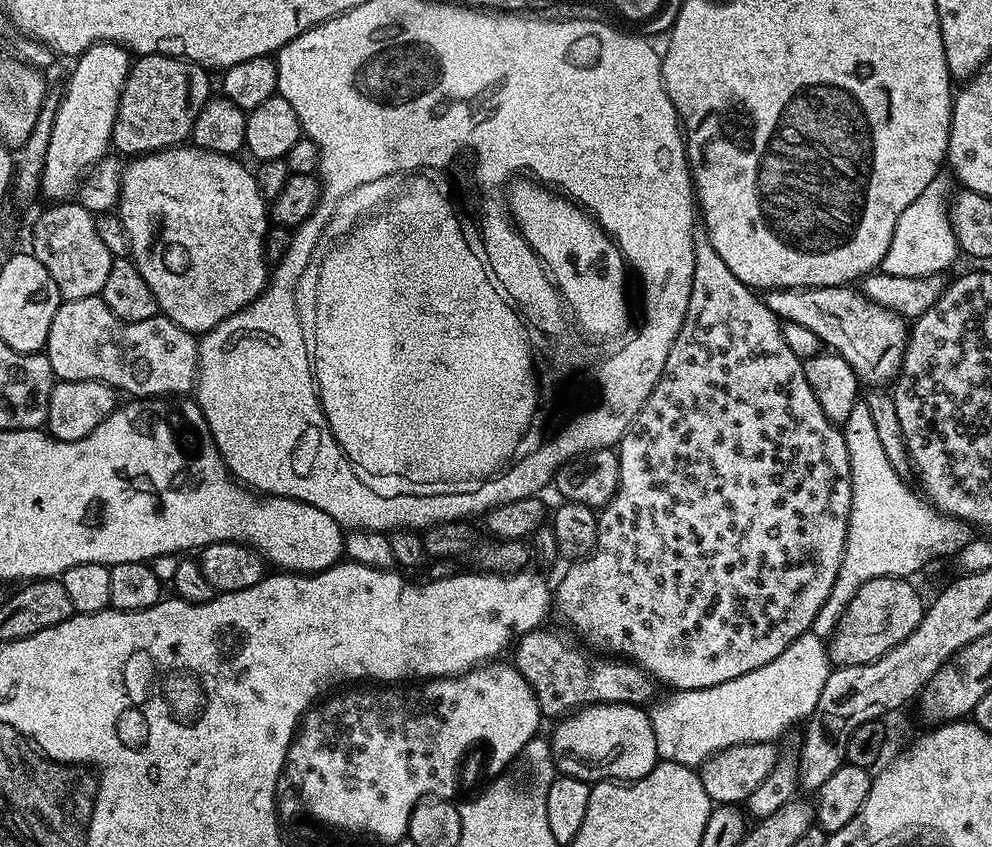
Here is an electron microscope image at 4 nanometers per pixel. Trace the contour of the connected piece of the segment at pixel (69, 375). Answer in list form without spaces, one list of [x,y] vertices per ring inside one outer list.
[[[100,295],[60,303],[54,322],[50,322],[46,355],[57,381],[97,380],[121,393],[129,392],[127,395],[132,398],[168,398],[164,396],[184,396],[187,392],[189,395],[196,387],[196,374],[200,370],[200,345],[193,333],[163,314],[146,318],[146,322],[122,322]]]

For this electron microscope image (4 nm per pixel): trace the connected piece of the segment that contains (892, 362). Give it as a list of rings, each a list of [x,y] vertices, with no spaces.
[[[855,287],[769,288],[762,299],[777,320],[793,320],[807,326],[821,345],[846,358],[857,377],[867,385],[883,385],[883,380],[891,381],[899,372],[906,343],[906,320],[868,300]]]

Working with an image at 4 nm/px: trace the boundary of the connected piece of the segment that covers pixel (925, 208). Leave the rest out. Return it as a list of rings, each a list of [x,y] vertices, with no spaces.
[[[938,178],[902,210],[898,226],[894,226],[894,238],[890,250],[886,250],[882,270],[886,274],[901,275],[903,278],[939,277],[958,257],[954,230],[948,217],[950,187],[944,178]]]

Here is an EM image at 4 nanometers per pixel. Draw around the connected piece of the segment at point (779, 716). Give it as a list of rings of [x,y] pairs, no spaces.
[[[857,402],[854,410],[850,410],[850,418],[846,418],[842,425],[844,441],[846,442],[846,454],[850,454],[850,470],[852,471],[852,506],[850,508],[850,522],[848,523],[848,533],[846,534],[846,546],[844,547],[844,557],[842,558],[842,566],[838,566],[838,578],[834,578],[834,586],[830,590],[830,598],[826,598],[826,602],[822,602],[822,610],[818,610],[818,618],[814,618],[811,629],[804,632],[794,642],[790,642],[790,646],[786,646],[786,650],[782,650],[782,654],[778,654],[778,658],[774,658],[774,662],[766,662],[766,666],[758,666],[758,670],[750,670],[750,674],[742,674],[742,678],[734,678],[730,682],[722,682],[718,686],[710,686],[709,688],[699,688],[698,690],[690,690],[689,692],[680,690],[675,693],[673,700],[664,700],[656,709],[651,709],[650,715],[654,728],[654,737],[657,743],[657,754],[661,761],[669,760],[675,764],[684,764],[688,768],[696,768],[703,765],[709,757],[720,753],[727,748],[734,747],[736,744],[757,744],[758,742],[776,742],[779,736],[783,734],[787,728],[792,728],[796,723],[807,721],[812,715],[814,706],[818,706],[818,698],[822,695],[822,686],[826,686],[826,678],[830,671],[830,657],[828,654],[828,644],[820,641],[816,636],[831,637],[839,626],[840,619],[844,611],[850,606],[850,600],[854,598],[854,594],[866,582],[870,582],[874,578],[882,578],[883,576],[898,576],[901,578],[915,577],[915,572],[920,572],[927,566],[931,560],[944,560],[947,556],[952,558],[959,557],[960,553],[974,539],[974,532],[971,527],[964,524],[963,521],[955,520],[950,516],[937,512],[927,499],[922,498],[919,491],[908,489],[908,484],[904,481],[905,477],[894,470],[894,466],[890,466],[890,458],[886,458],[886,450],[882,446],[881,440],[878,439],[876,427],[872,415],[870,415],[870,406],[866,406],[863,402]]]

